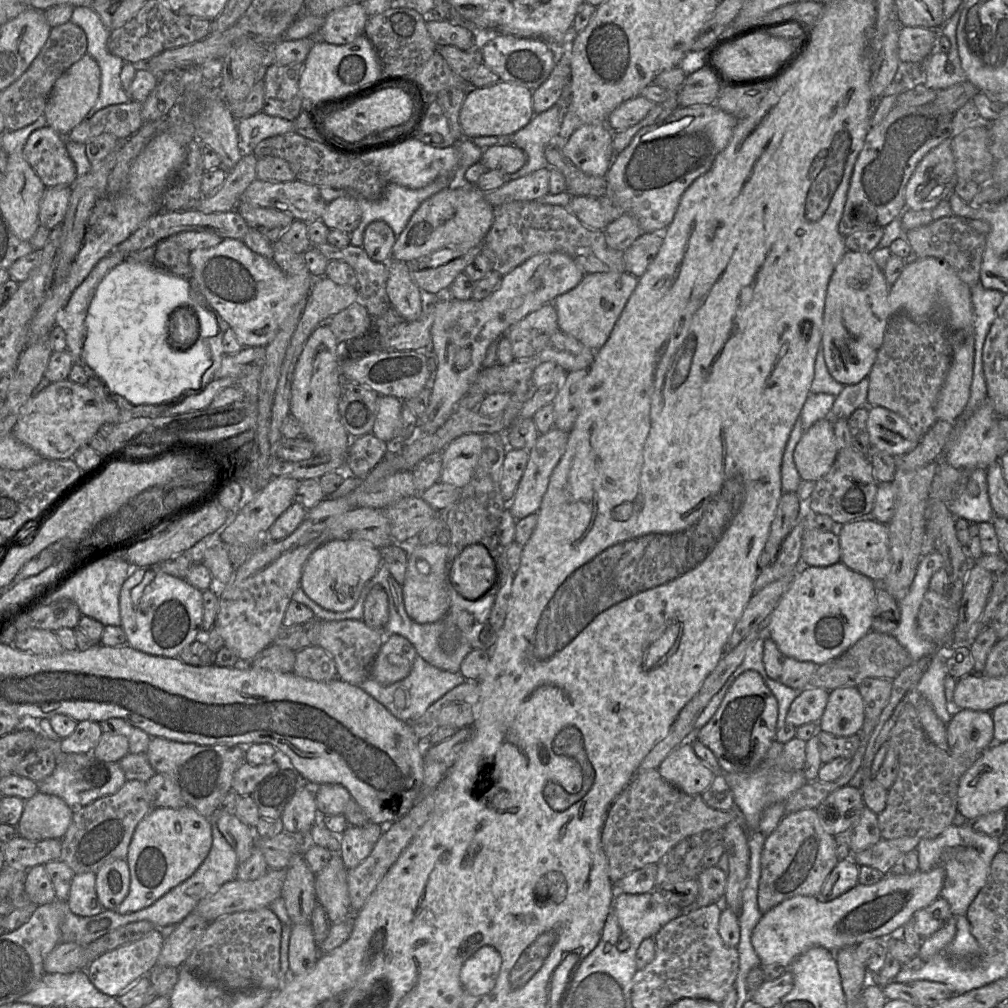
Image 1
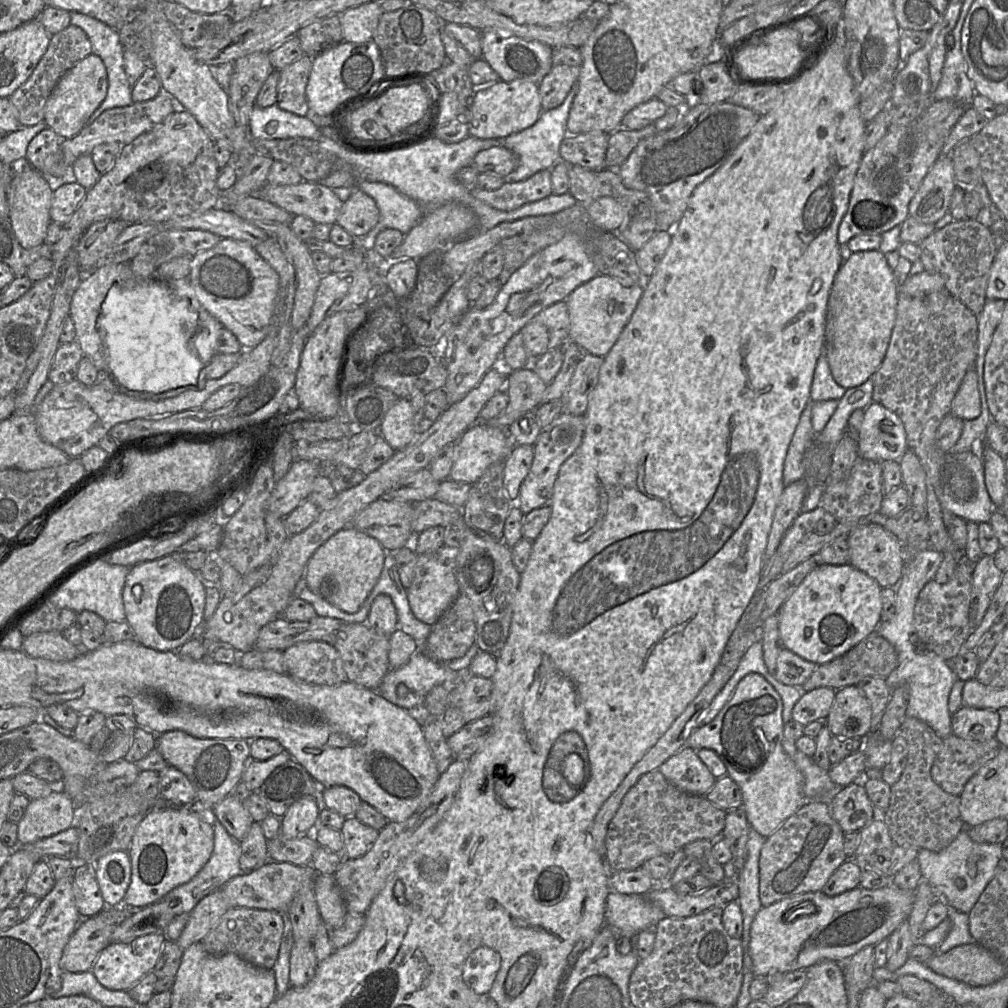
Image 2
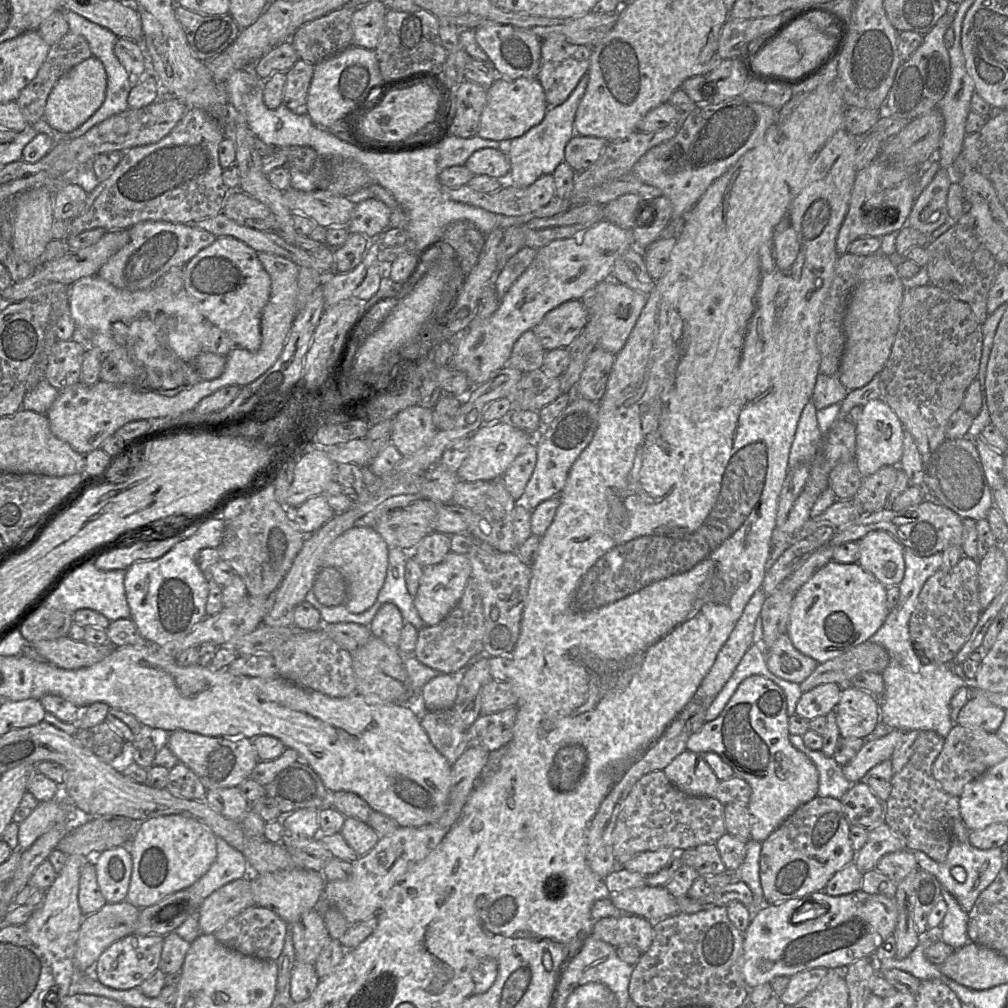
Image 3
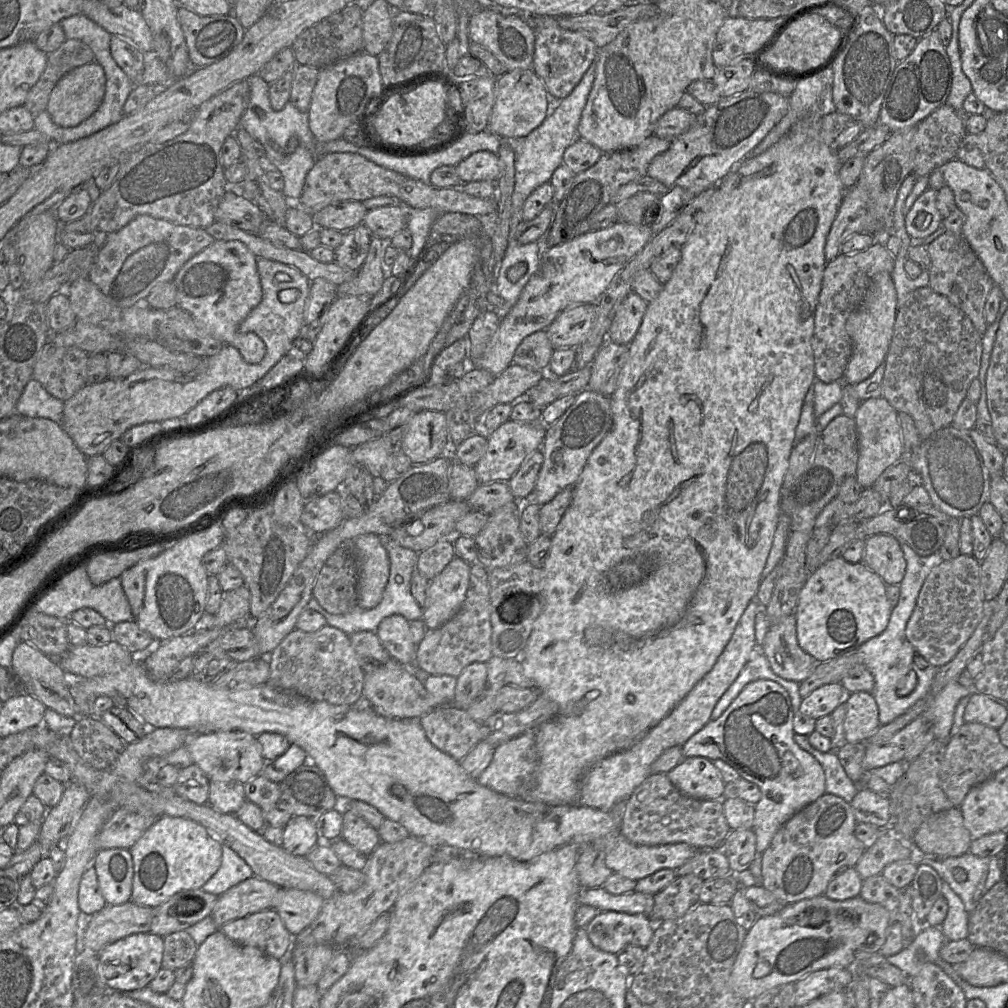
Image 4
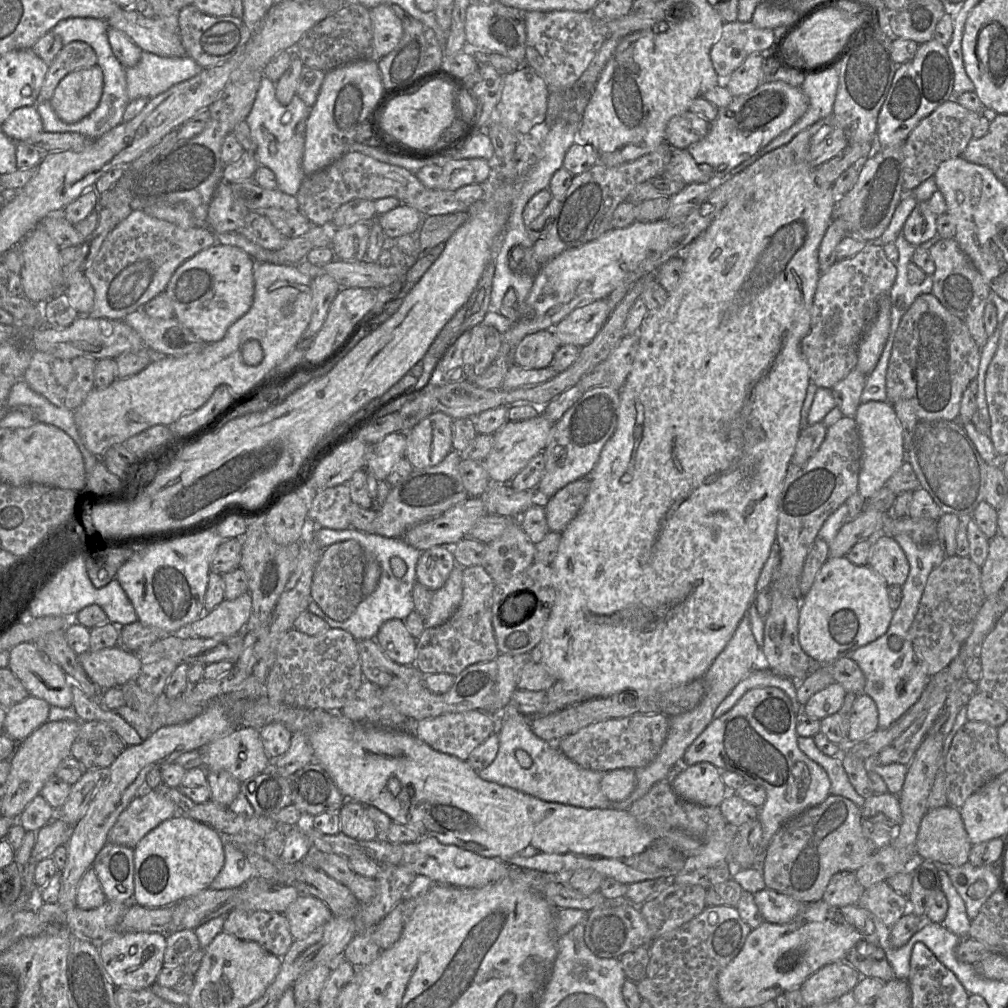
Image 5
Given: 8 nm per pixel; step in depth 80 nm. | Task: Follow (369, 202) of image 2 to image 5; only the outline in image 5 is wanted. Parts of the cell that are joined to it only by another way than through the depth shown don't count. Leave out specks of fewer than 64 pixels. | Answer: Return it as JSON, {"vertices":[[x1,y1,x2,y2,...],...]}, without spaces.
{"vertices":[[401,205,376,217,387,238,393,240,403,235,417,233,424,217,427,216,423,216,410,206]]}

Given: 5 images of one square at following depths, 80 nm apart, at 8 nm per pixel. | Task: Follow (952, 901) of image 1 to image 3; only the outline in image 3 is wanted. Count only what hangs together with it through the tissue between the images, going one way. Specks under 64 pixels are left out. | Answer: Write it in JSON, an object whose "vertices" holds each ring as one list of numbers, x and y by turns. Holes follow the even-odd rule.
{"vertices":[[953,842,945,862,936,862,923,851,913,851,918,863,918,868,934,875,942,887,952,894,966,913,969,913,976,903,980,894,995,880,1003,867,1002,851,1000,848,981,850,974,847,970,842],[954,866,961,866,967,873,964,883,957,882,951,869]]}

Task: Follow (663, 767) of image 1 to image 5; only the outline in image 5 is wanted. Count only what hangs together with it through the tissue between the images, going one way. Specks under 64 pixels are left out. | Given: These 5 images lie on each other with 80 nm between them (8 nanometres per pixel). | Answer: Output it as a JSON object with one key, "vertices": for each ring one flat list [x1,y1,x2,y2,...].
{"vertices":[[708,762,684,766,672,787,683,799,705,807,718,807,728,793,720,771]]}

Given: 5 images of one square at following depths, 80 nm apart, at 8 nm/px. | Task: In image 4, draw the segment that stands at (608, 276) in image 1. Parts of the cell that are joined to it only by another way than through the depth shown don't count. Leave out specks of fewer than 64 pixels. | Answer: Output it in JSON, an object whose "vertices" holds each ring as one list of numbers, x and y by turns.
{"vertices":[[634,291,629,292,616,310,607,340,629,345,635,337,646,312,648,303]]}

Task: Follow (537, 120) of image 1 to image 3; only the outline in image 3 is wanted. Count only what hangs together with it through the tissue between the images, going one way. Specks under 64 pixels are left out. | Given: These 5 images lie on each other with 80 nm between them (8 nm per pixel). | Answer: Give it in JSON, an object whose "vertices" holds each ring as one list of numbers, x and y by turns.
{"vertices":[[586,73,565,102,548,109,540,124,532,127,522,136,504,143,505,152,510,161,510,172,506,183,511,183,517,187,527,187,542,175,552,175,556,167,564,161,565,146,575,135,575,115,586,91,588,81,589,75]]}

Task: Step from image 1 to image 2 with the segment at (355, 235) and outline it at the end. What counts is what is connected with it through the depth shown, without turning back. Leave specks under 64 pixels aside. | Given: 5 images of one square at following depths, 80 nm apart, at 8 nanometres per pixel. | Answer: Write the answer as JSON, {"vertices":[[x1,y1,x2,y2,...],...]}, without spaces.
{"vertices":[[358,180,356,187,374,199,380,211,377,225,363,238,355,238,363,250,374,248,381,231,392,228,406,235,423,217,423,207,391,185]]}

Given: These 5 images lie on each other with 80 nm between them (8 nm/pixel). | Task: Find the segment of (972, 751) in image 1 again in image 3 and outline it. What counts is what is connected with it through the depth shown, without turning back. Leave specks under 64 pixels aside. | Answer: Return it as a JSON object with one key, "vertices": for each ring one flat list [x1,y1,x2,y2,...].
{"vertices":[[973,692,959,711,956,724,996,732,1004,715,1005,710,989,702,982,692]]}

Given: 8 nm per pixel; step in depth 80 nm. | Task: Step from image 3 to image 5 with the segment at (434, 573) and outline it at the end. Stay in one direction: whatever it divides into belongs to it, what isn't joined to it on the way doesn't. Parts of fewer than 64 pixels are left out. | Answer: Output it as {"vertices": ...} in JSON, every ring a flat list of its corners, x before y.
{"vertices":[[456,565,445,584,432,592,430,611,424,617,426,627,446,622,458,609,463,597,463,567]]}

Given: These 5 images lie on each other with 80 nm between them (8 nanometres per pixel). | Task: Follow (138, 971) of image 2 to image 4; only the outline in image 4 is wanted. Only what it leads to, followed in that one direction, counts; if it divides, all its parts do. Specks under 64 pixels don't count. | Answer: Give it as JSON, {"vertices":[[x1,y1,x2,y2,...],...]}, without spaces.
{"vertices":[[136,933,106,945,98,954,100,974,111,991,128,992,142,989,162,968,164,938,148,933]]}

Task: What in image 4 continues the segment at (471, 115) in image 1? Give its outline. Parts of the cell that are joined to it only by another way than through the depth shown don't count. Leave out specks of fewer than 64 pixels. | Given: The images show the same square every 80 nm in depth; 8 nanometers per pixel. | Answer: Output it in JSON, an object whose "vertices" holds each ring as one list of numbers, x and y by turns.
{"vertices":[[532,68,505,72,496,78,495,101,487,130,501,139,526,137,547,118,549,93]]}

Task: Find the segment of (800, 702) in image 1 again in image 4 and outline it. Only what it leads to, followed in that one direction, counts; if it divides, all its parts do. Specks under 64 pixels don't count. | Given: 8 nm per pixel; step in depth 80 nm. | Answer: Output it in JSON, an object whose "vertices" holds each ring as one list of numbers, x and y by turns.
{"vertices":[[840,682,822,685,802,699,799,712,813,719,830,715,844,701,845,694]]}

